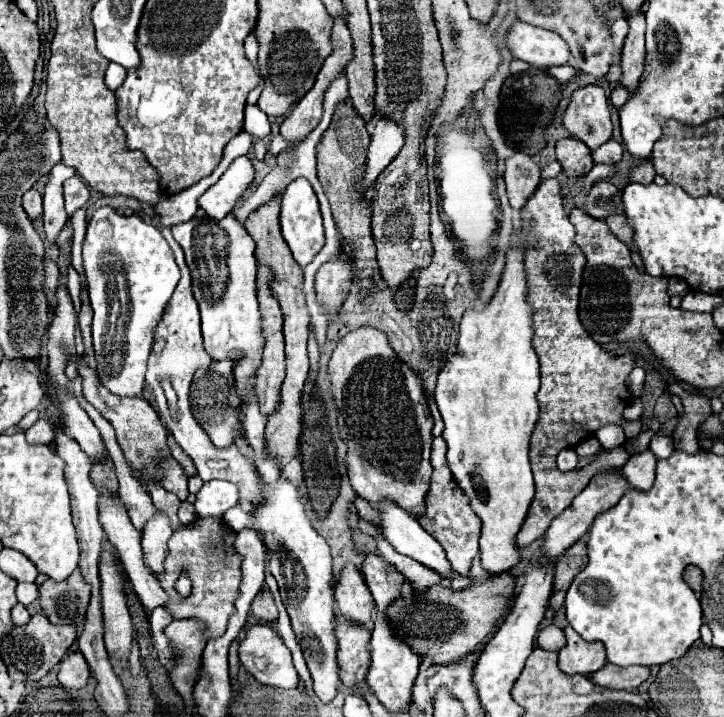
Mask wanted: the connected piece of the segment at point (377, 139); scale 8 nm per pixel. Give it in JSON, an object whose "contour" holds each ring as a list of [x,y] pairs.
{"contour":[[[378,120],[374,134],[370,138],[370,150],[368,150],[368,162],[366,162],[366,172],[362,176],[362,188],[366,190],[378,174],[398,156],[404,144],[404,132],[400,124],[394,124],[392,120]]]}

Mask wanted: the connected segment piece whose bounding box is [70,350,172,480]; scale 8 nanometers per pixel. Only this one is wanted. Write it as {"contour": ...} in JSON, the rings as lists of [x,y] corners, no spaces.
{"contour":[[[76,350],[70,352],[70,362],[78,364],[78,374],[82,376],[82,388],[84,388],[84,396],[86,400],[114,426],[116,430],[116,440],[136,476],[138,468],[150,468],[150,476],[154,476],[154,480],[158,480],[158,452],[166,452],[166,456],[172,456],[170,448],[168,448],[168,430],[164,428],[164,424],[160,422],[158,412],[144,400],[144,398],[120,398],[114,396],[106,386],[102,386],[102,382],[98,380],[96,370],[92,370],[86,362],[86,356],[78,356]]]}

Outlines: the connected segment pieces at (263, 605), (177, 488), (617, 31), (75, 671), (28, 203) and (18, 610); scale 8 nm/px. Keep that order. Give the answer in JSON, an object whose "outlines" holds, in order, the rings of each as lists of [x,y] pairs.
{"outlines":[[[[264,586],[262,592],[254,598],[254,604],[252,604],[252,614],[262,620],[262,622],[274,622],[278,618],[278,610],[276,610],[276,604],[274,604],[274,598],[270,594],[270,590]]],[[[170,458],[158,464],[158,470],[162,472],[162,488],[176,494],[182,502],[188,500],[188,476],[184,474],[182,466]]],[[[620,18],[620,20],[616,20],[612,26],[614,26],[614,30],[612,30],[614,42],[616,42],[618,48],[622,48],[622,42],[624,42],[624,38],[626,38],[626,34],[628,34],[628,20],[626,20],[626,18]]],[[[72,652],[68,654],[62,662],[60,662],[60,672],[58,672],[58,680],[62,686],[66,688],[84,688],[86,682],[90,678],[90,668],[82,656],[82,652]]],[[[28,190],[24,192],[24,200],[22,200],[22,206],[24,210],[28,212],[28,218],[34,222],[34,220],[40,220],[42,218],[42,196],[38,190]]],[[[16,604],[16,606],[12,608],[12,622],[14,622],[16,626],[22,626],[22,624],[28,624],[28,620],[30,620],[28,610],[26,610],[22,604]]]]}

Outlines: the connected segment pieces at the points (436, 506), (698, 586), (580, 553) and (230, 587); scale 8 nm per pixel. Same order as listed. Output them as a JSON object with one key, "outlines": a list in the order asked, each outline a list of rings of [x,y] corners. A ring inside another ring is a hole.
{"outlines":[[[[434,438],[432,466],[434,466],[434,474],[432,474],[432,482],[430,482],[430,492],[426,496],[426,514],[418,522],[428,534],[432,534],[442,544],[452,568],[460,576],[470,576],[472,560],[478,556],[480,518],[470,508],[470,502],[468,502],[466,494],[458,488],[458,484],[456,484],[456,480],[454,480],[454,476],[448,468],[444,438]]],[[[688,566],[686,572],[684,572],[684,580],[688,582],[688,586],[694,592],[700,592],[702,590],[702,570],[698,566]]],[[[580,538],[574,546],[570,546],[556,564],[556,576],[554,576],[554,590],[550,596],[550,608],[558,610],[564,604],[564,596],[570,588],[570,580],[574,580],[574,576],[578,572],[582,572],[582,568],[586,568],[586,540]]],[[[198,518],[192,526],[182,526],[178,532],[172,534],[168,546],[170,554],[164,560],[164,574],[158,574],[158,582],[170,594],[170,602],[166,610],[178,618],[200,618],[206,622],[206,638],[216,638],[226,632],[228,618],[234,614],[234,600],[238,598],[240,586],[240,562],[242,556],[234,548],[236,532],[230,530],[222,520],[212,518]],[[182,568],[188,572],[192,580],[192,596],[182,598],[174,590],[174,582],[178,580]]]]}

